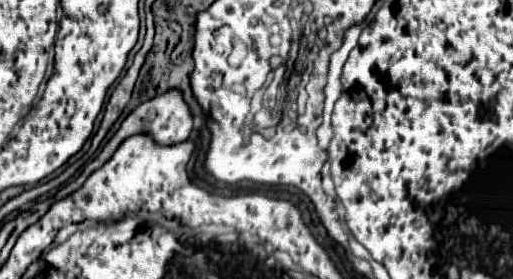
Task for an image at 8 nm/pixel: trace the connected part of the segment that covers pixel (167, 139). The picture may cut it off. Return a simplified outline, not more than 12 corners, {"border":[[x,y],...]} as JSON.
{"border":[[180,91],[144,101],[100,155],[72,181],[80,187],[124,139],[146,133],[158,145],[186,141],[192,115]]}

